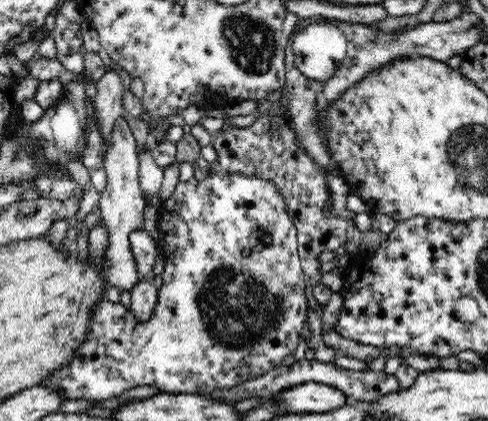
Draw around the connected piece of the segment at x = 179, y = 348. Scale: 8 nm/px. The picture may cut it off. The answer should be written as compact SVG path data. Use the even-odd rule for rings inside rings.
M218 171L216 175L208 175L206 179L201 177L199 182L194 178L190 181L178 182L175 189L170 198L163 201L159 207L159 239L166 267L162 273L163 283L159 289L157 304L150 319L148 321L135 320L130 310L120 304L118 300L99 301L94 307L94 311L90 313L86 337L73 353L72 359L62 369L53 371L50 376L44 378L39 385L63 389L61 393L66 400L88 399L100 402L103 399L110 399L110 397L118 397L124 391L138 387L138 385L154 385L162 392L169 394L185 393L207 397L210 391L228 389L228 387L234 387L267 374L279 366L284 361L284 357L294 354L294 349L300 339L302 325L311 310L306 299L308 283L305 280L298 253L297 229L292 218L286 212L286 204L284 204L280 189L271 181L222 171Z

